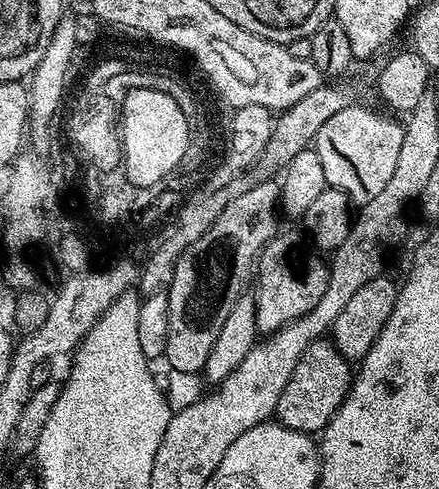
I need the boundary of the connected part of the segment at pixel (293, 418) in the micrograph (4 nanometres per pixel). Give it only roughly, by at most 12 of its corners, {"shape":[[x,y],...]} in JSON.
{"shape":[[333,343],[306,347],[275,417],[322,432],[351,388]]}

